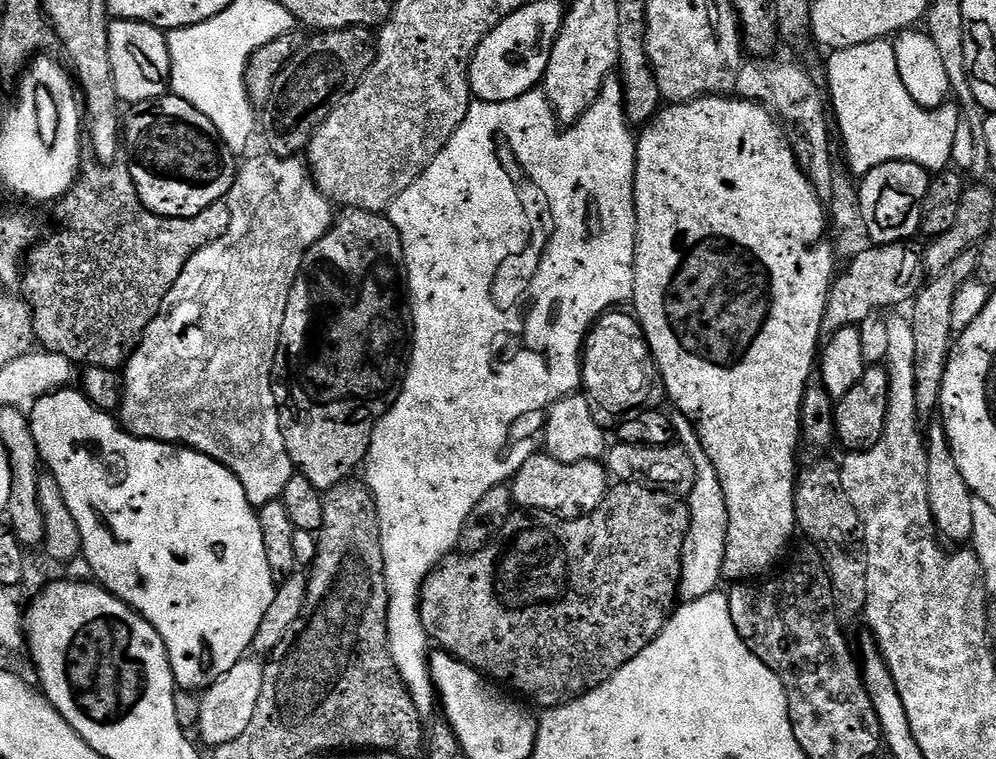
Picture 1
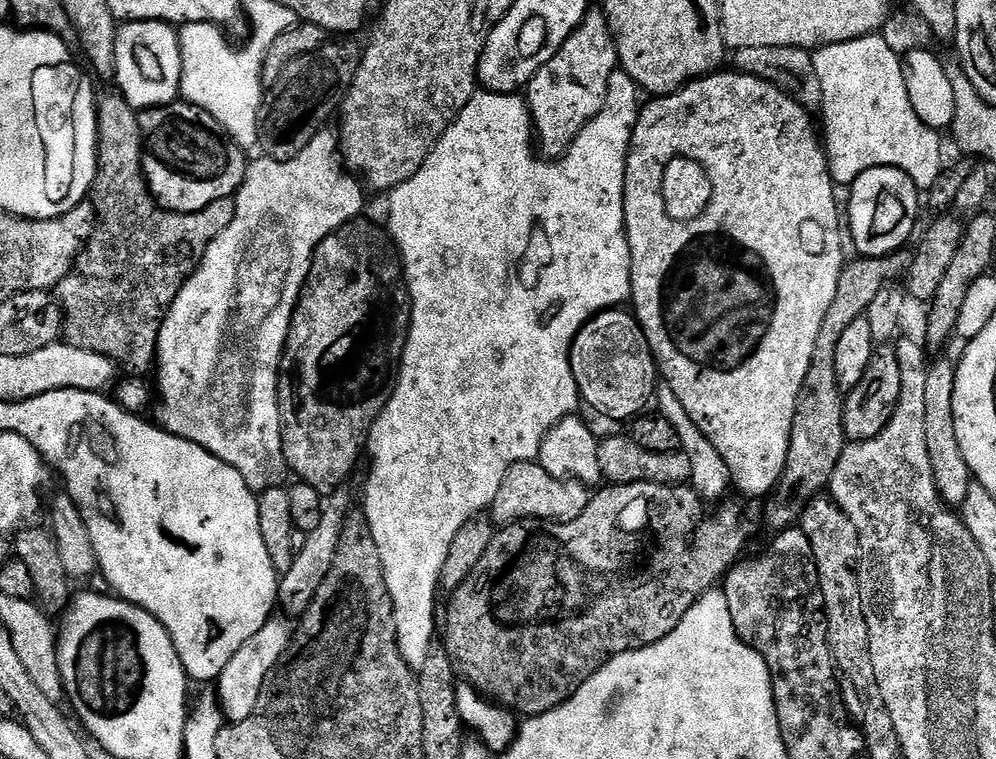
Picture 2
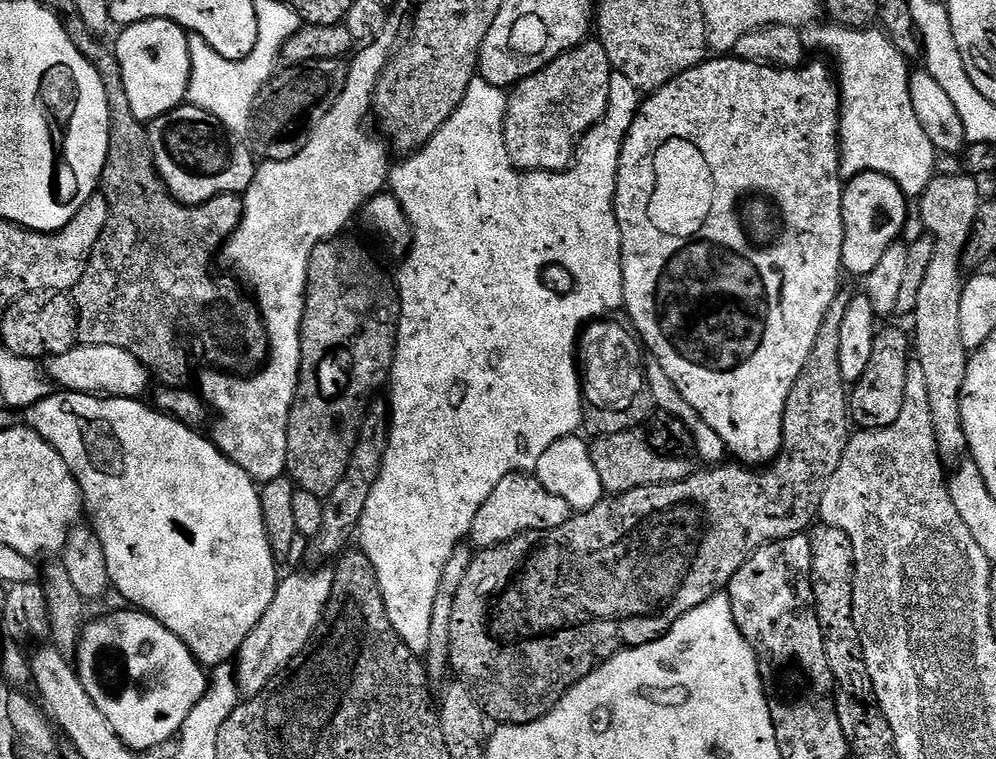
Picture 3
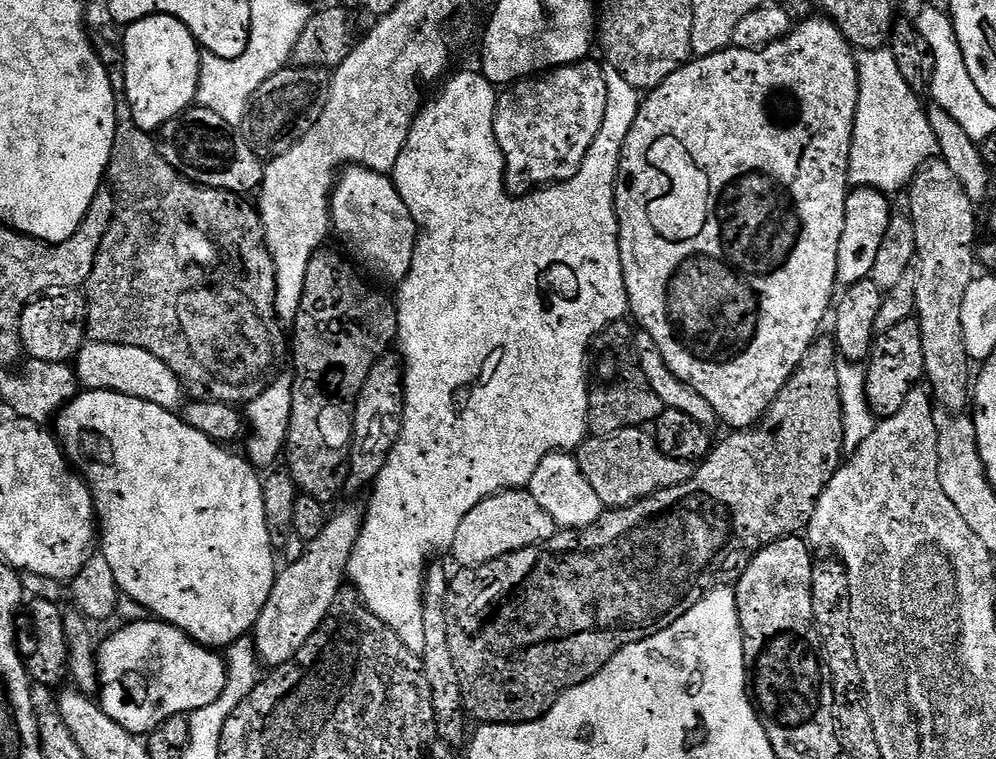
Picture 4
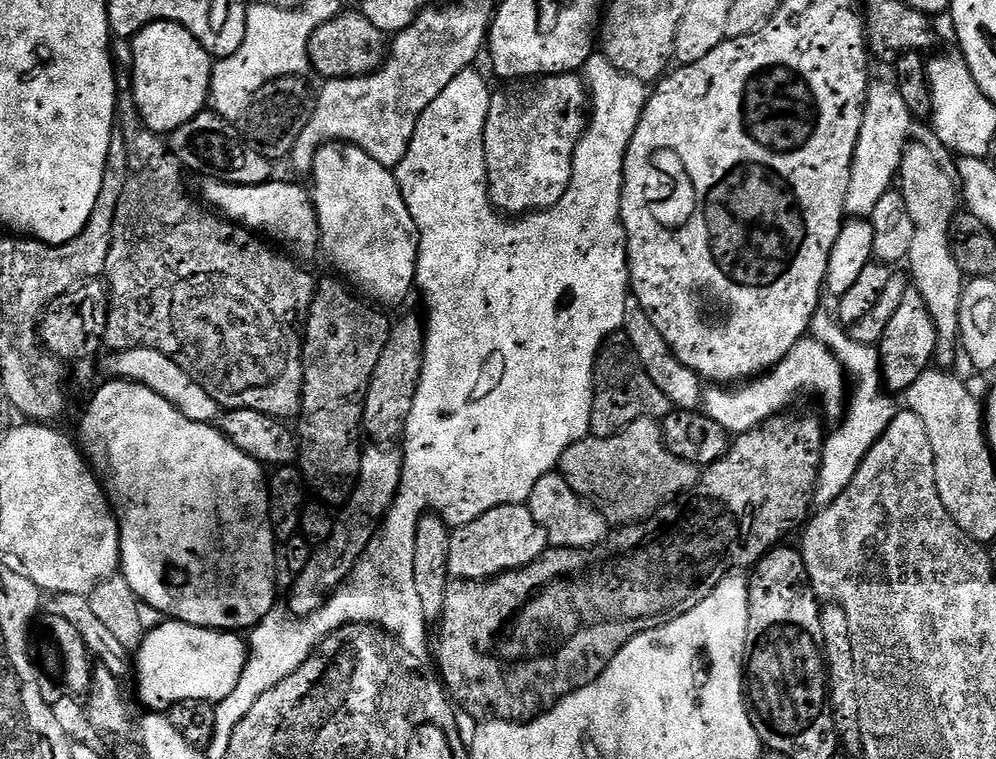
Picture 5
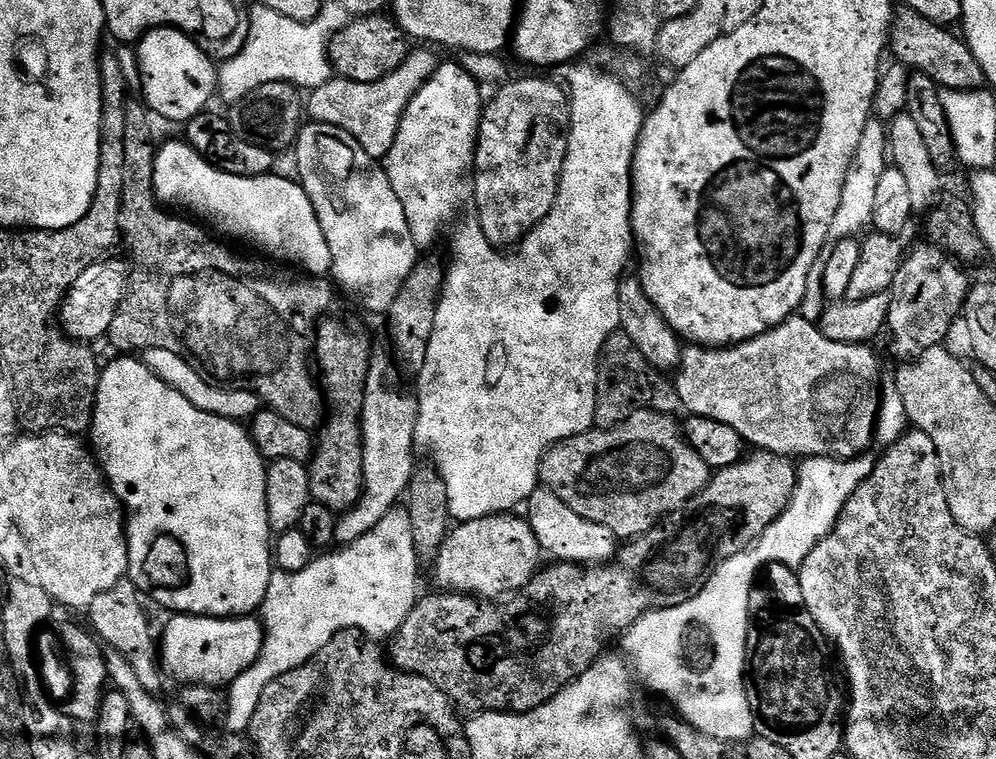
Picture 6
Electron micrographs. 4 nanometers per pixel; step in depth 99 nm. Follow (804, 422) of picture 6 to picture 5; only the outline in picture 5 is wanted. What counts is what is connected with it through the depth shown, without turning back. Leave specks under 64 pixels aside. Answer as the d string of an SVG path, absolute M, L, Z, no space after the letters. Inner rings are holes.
M805 338L790 350L790 354L786 354L786 358L782 358L782 362L778 362L771 370L747 381L739 386L708 386L704 390L704 399L702 401L702 411L705 416L714 418L714 422L718 422L718 426L722 426L730 434L739 434L749 432L777 419L779 412L784 412L796 399L799 398L800 392L813 392L814 395L820 396L820 400L824 403L824 412L832 419L832 422L839 421L846 411L846 377L844 367L836 360L836 355L825 346L822 342Z

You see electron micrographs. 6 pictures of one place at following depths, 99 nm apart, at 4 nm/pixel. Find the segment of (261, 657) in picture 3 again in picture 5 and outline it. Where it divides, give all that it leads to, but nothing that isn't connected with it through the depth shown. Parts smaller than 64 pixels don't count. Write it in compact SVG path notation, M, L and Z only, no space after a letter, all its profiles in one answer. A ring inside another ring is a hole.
M368 446L360 457L360 477L347 504L339 509L336 516L334 534L325 544L319 545L311 553L309 564L295 577L292 593L288 596L286 607L291 615L299 618L318 610L329 595L347 581L356 568L356 563L364 557L364 551L376 536L402 482L404 457L396 446Z

